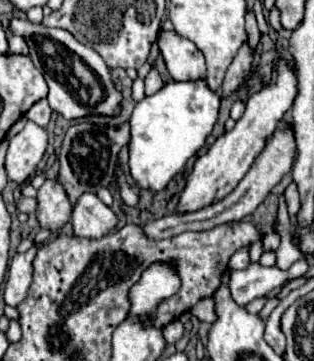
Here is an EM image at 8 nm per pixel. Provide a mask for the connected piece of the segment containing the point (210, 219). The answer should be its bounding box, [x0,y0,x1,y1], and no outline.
[143,128,297,240]

